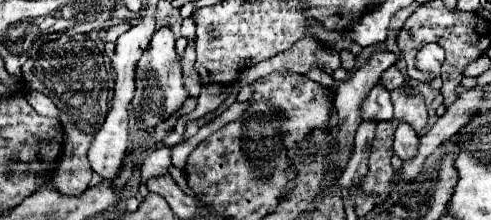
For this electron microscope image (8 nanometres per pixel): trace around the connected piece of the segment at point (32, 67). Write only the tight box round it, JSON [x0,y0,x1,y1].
[22,34,108,196]

